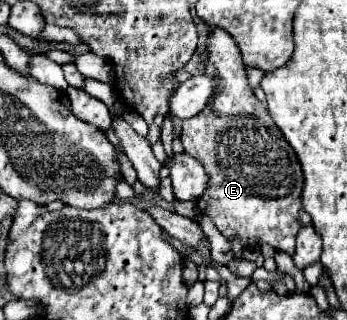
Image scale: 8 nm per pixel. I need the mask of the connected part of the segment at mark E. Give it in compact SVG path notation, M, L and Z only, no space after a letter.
M213 28L209 34L209 66L219 82L213 106L183 120L179 134L185 152L195 156L209 174L203 212L227 238L237 234L243 246L271 244L275 250L293 254L299 228L311 222L301 206L303 170L299 158L283 136L279 140L281 130L249 88L239 46L225 30Z

